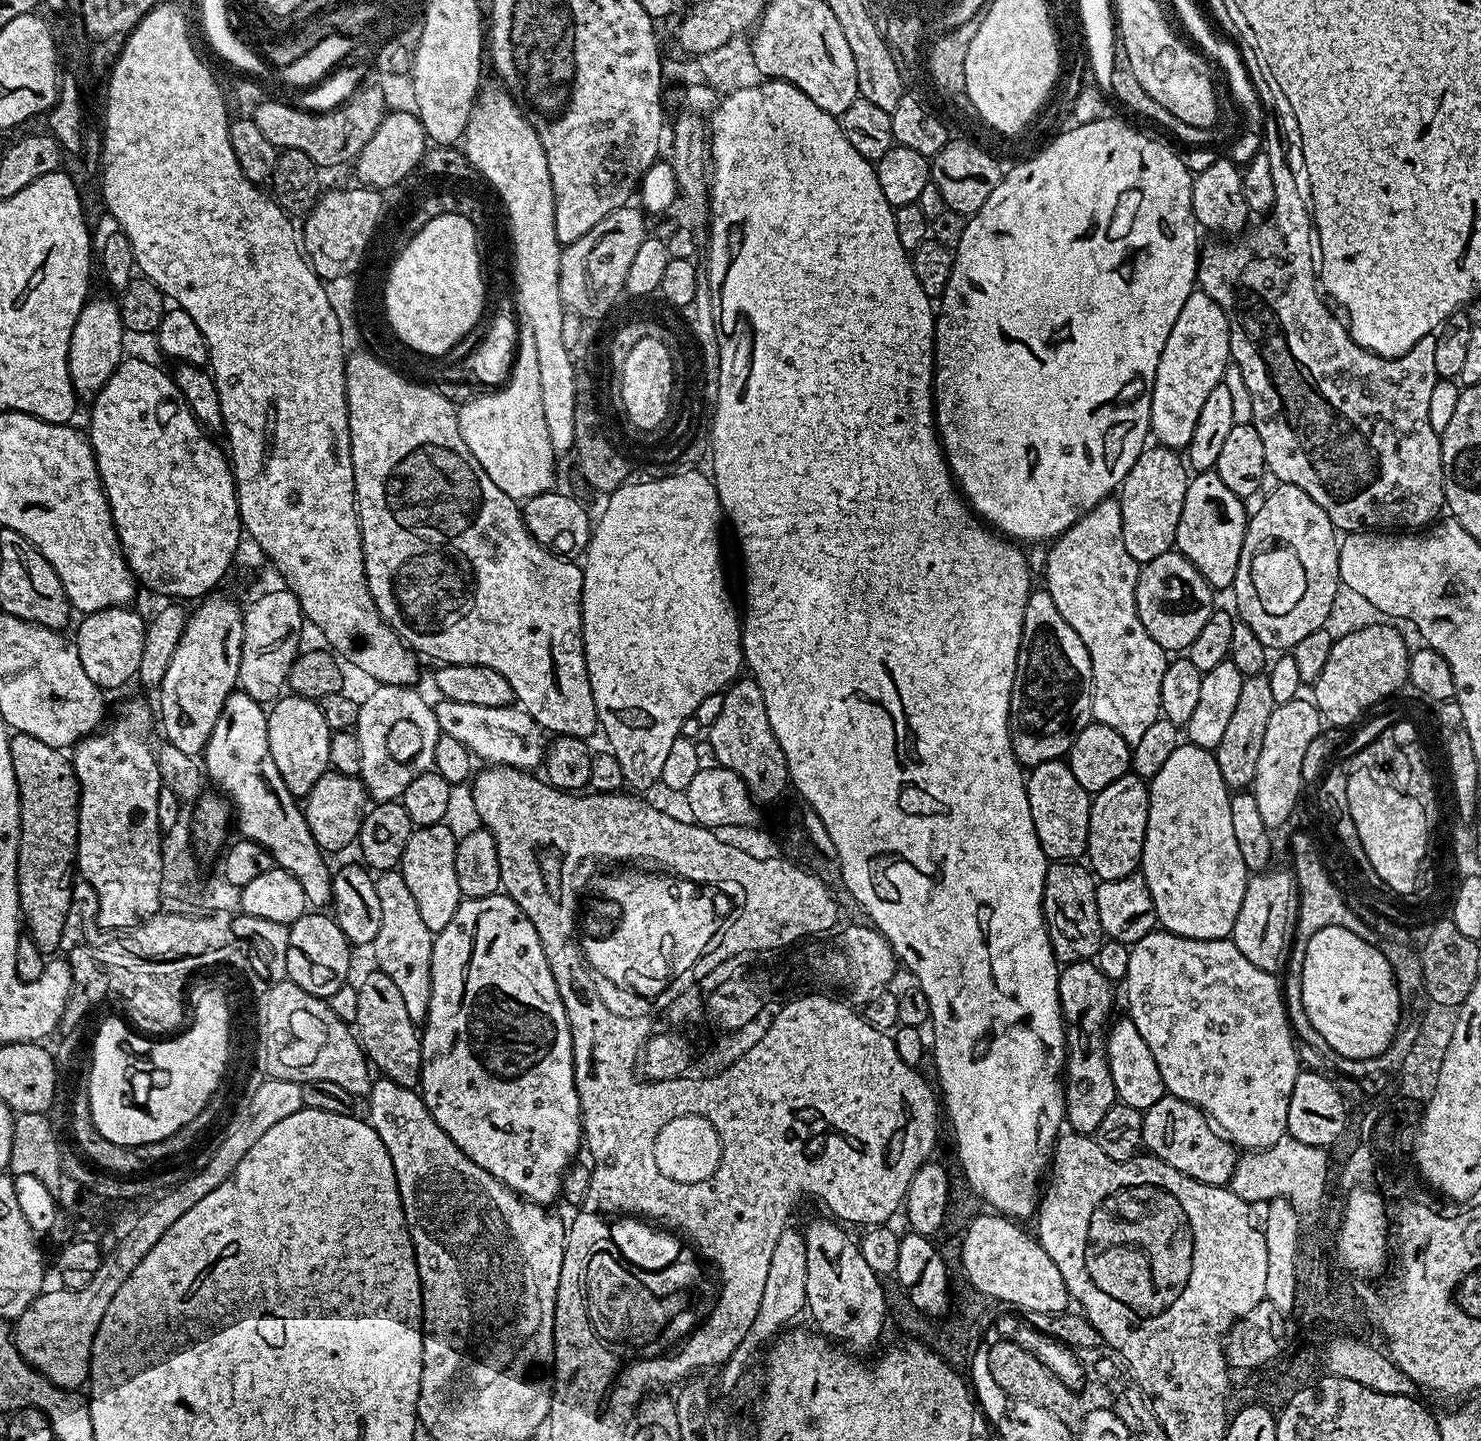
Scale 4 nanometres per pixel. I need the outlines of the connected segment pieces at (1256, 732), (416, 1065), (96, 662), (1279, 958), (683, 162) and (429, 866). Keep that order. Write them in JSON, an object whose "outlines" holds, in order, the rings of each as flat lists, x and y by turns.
{"outlines":[[[1267,675,1244,677,1242,690,1238,693,1238,706,1234,706,1234,715,1230,717,1226,731,1222,733,1222,742,1218,742,1214,750,1218,770,1222,770,1222,778,1228,783,1229,789,1251,789,1258,774,1258,758,1262,755,1266,726,1270,723,1270,714,1274,714,1276,706]],[[379,970,371,971,365,974,364,981,359,981,356,990,358,994,358,1018,354,1025,356,1038,364,1050,364,1055,383,1079,398,1082,398,1086,403,1088,416,1088,422,1070,418,1026,406,1011,406,1001,402,998,397,984,391,980,390,974]],[[121,606,107,608,97,612,89,612,83,617,84,620,74,631,74,639,78,646,78,658,82,658,82,670,90,677,90,682,97,684,101,690,108,688,120,688,129,679,135,677,138,670,138,662,142,662,142,642,146,638,146,620,135,612,135,607]],[[1272,871,1249,875,1248,889,1242,898,1242,906,1238,906,1238,918,1234,918,1230,939,1234,946,1238,946,1238,950,1242,950,1247,960,1258,966,1258,970,1280,974,1292,952,1292,935,1298,932,1299,894,1291,871]],[[690,112,682,113,674,124,672,136,672,150,668,162,675,172,677,196,670,209,671,219,677,227,689,230,693,247,697,251,705,251,708,244,708,222,711,217,711,208,708,204,708,151,710,132,707,121]],[[441,822,425,828,417,827,410,842,406,842,406,850,402,854,398,869,402,878,406,878,406,886,410,886,410,894,414,894,414,902,418,902,422,922,430,926,433,934,446,930,450,918,454,918,454,910,458,910,462,899,458,890,458,874,454,874,458,836,446,825,447,823]]]}

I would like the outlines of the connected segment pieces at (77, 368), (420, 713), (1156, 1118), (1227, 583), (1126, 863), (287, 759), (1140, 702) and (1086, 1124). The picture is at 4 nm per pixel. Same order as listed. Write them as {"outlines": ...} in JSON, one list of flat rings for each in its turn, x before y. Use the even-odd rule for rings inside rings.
{"outlines":[[[100,296,89,299,83,310,78,314,74,322,74,330,70,334,70,346,68,347,68,369,70,370,70,382,76,391,76,399,80,402,91,402,97,394,110,382,110,374,125,359,124,336,126,329,122,322,120,305,115,299,107,300]],[[382,684,373,689,359,703,358,722,354,729,362,746,359,776,373,801,397,801,414,778,432,768,434,748,442,733,433,705,428,704,415,687]],[[1165,1094,1154,1106,1143,1109,1142,1136,1144,1148,1182,1174,1207,1184,1227,1185,1231,1181,1238,1149,1227,1136,1214,1127,1201,1108,1177,1096]],[[1215,470,1196,472,1189,479,1186,490,1186,502,1182,502,1182,518,1178,518,1178,534,1176,535,1175,547,1184,557,1199,570,1202,578,1213,590,1220,588,1231,589,1236,582,1238,574,1238,562,1242,558,1242,542,1246,538,1246,530,1250,519,1249,509,1244,509,1245,501,1222,478,1218,478]],[[1135,774,1110,782,1092,796,1087,863,1100,880,1126,878,1140,868,1148,821,1148,784]],[[284,694,267,709,267,714,274,766,278,766,278,774,282,774,282,782,286,782,286,790,290,790,292,796,308,796,310,790,314,790,314,782,318,782,318,778,322,778,322,774,330,768,330,738,333,732,326,726,326,718,322,718,319,703,304,696]],[[1109,498,1098,502,1074,526,1051,541,1042,575,1046,591,1054,598,1058,614,1074,626,1074,634,1082,638,1092,663,1092,719,1095,723,1110,726,1118,730,1130,746,1137,744,1146,734,1146,729,1155,720,1161,719,1160,695,1162,694,1162,674,1166,674,1170,656,1142,626,1142,618,1136,613,1136,587,1140,577,1141,565,1126,550,1122,542,1122,510,1119,499]],[[1091,959,1065,963,1061,967,1058,994,1068,1034,1064,1115,1067,1127,1072,1127,1069,1129,1073,1133,1082,1136,1095,1134,1098,1126,1102,1126,1102,1118,1106,1118,1108,1111,1118,1103,1114,1078,1110,1076,1106,1043,1106,1029,1113,1019,1112,988,1113,981,1108,980]]]}

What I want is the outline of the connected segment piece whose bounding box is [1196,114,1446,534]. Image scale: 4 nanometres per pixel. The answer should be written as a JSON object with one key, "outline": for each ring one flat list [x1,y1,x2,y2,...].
{"outline":[[1272,114,1267,117,1264,122,1263,139,1270,158,1270,170,1274,174,1276,201,1272,211,1267,213,1266,218,1261,219,1264,220,1261,224,1253,223,1243,238,1233,239,1231,241,1233,244,1220,245,1218,241,1212,240,1201,247,1196,269,1198,288,1210,298,1214,298,1214,302,1218,302,1218,306,1222,306,1222,310,1226,314,1230,360,1231,363,1238,366,1238,370,1242,374,1242,382,1246,382,1246,390,1250,390,1251,423,1262,438,1262,451,1266,453,1267,471,1273,472,1281,484,1298,486,1298,490,1306,490,1306,494,1310,494,1310,498,1314,498,1314,502,1318,502,1318,506,1322,506,1322,510,1326,510,1330,522,1341,533,1365,530,1420,530,1431,525,1441,515,1441,513,1439,514,1440,508,1442,512,1446,504,1440,433,1434,430,1434,426,1430,426,1430,393,1433,392,1438,379,1434,366,1436,337,1431,335,1422,338,1401,356,1379,356,1358,346,1358,342,1354,342,1352,333,1348,330,1347,323,1339,315,1337,315,1338,317,1332,316,1331,310,1324,305,1325,297,1318,287,1316,277,1318,248,1314,243,1314,217,1310,211,1309,201,1306,199,1305,189,1302,187,1301,177,1300,180,1296,177,1296,172,1292,169,1291,162,1288,161,1288,147,1291,144,1293,147,1297,136,1296,122,1291,115,1274,116]]}

